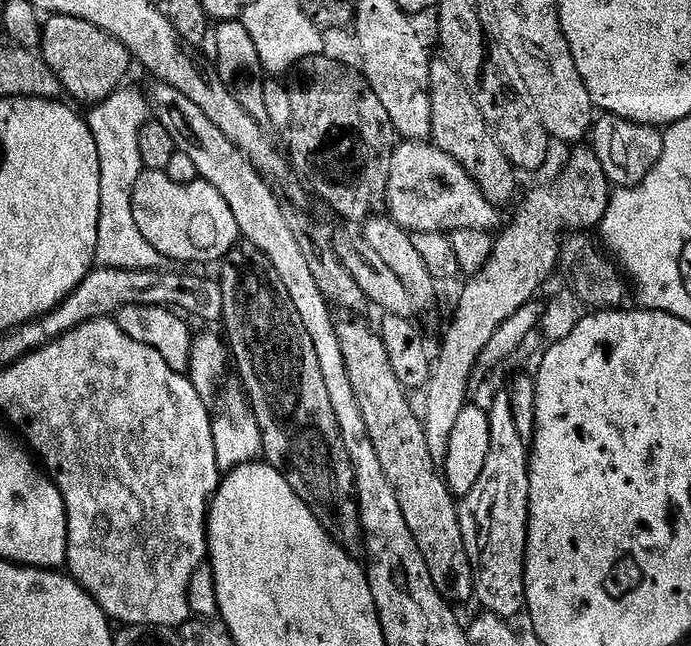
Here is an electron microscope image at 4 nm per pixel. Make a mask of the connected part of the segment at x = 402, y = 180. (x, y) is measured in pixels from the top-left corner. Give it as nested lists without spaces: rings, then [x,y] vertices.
[[[403,141],[397,145],[391,158],[387,200],[391,219],[411,233],[448,234],[454,229],[492,232],[502,222],[499,207],[486,202],[465,168],[454,157],[427,141]]]

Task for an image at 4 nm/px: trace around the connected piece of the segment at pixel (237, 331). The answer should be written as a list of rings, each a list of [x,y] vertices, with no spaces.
[[[247,242],[237,243],[236,247],[228,253],[226,264],[229,264],[236,272],[219,273],[218,276],[220,282],[220,298],[222,301],[222,329],[224,328],[225,332],[223,332],[223,335],[226,337],[227,347],[230,349],[234,368],[240,371],[240,380],[244,383],[242,385],[242,391],[248,397],[249,404],[252,405],[252,413],[256,415],[260,432],[264,436],[263,459],[284,475],[286,482],[290,482],[290,486],[298,494],[298,498],[302,498],[310,506],[314,519],[330,533],[336,543],[345,546],[353,546],[352,544],[359,545],[362,540],[362,533],[360,530],[360,503],[356,501],[354,466],[350,462],[350,454],[346,454],[346,446],[342,442],[342,434],[338,430],[338,418],[334,418],[334,406],[330,406],[330,393],[326,391],[326,382],[322,378],[322,370],[318,370],[318,350],[314,350],[314,342],[310,338],[310,334],[306,330],[302,318],[294,310],[294,306],[290,302],[290,298],[286,294],[286,290],[282,286],[278,274],[272,269],[270,262],[266,258],[266,254],[262,254],[262,250],[258,250],[253,244]]]

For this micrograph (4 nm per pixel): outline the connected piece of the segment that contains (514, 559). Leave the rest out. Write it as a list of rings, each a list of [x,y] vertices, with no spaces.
[[[507,391],[498,393],[497,396],[493,398],[492,405],[487,405],[486,411],[488,413],[488,421],[490,422],[490,454],[486,454],[486,467],[482,469],[482,474],[479,476],[477,484],[474,485],[474,490],[470,490],[470,494],[459,501],[460,525],[462,526],[462,538],[466,542],[468,557],[472,559],[472,570],[476,574],[475,599],[477,601],[480,599],[481,609],[483,609],[484,612],[492,612],[496,616],[501,616],[504,620],[511,621],[513,619],[512,616],[518,615],[519,612],[521,615],[526,608],[524,602],[524,555],[528,549],[528,503],[530,502],[528,458],[530,455],[530,448],[522,438],[522,434],[518,434],[518,426],[514,422],[512,398]]]

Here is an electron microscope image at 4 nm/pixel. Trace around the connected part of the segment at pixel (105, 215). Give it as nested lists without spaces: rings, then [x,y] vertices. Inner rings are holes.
[[[121,86],[109,94],[101,104],[87,113],[86,119],[94,134],[94,142],[98,146],[98,162],[100,163],[100,213],[98,214],[98,246],[96,247],[96,264],[102,268],[121,268],[122,270],[154,270],[163,269],[164,256],[146,238],[142,238],[142,230],[138,230],[138,222],[134,222],[132,195],[134,182],[144,171],[142,153],[138,150],[138,134],[142,134],[142,126],[150,119],[150,100],[136,88]]]

